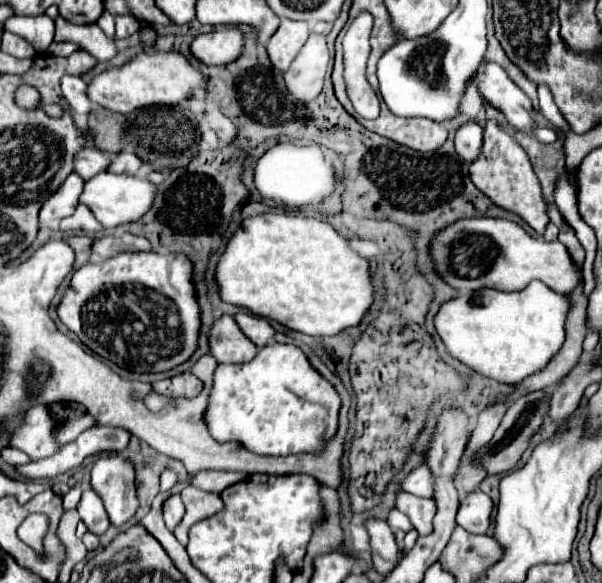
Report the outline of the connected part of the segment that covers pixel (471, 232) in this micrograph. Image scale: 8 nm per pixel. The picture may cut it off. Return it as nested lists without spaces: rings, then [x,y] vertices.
[[[473,217],[463,219],[455,225],[449,225],[445,231],[437,233],[433,247],[433,261],[439,275],[455,289],[459,291],[479,291],[479,289],[499,289],[499,291],[515,291],[523,289],[529,281],[539,279],[557,293],[571,293],[581,283],[579,267],[573,263],[567,247],[563,247],[559,241],[547,243],[541,239],[531,237],[521,225],[507,221],[507,219],[489,219],[489,217]]]

